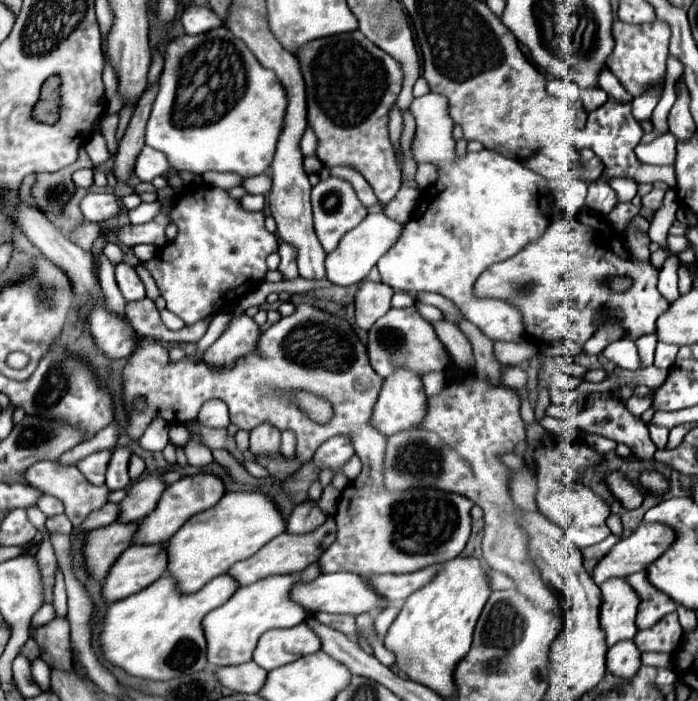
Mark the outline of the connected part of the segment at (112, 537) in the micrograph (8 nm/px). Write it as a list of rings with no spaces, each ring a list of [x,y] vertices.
[[[111,523],[101,529],[93,529],[87,533],[85,543],[85,559],[91,577],[103,581],[111,569],[111,565],[119,559],[119,555],[133,543],[133,535],[137,533],[139,523]]]

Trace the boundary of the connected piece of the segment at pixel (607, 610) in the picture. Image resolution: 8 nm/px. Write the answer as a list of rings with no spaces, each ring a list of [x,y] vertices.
[[[611,577],[601,585],[601,593],[601,627],[607,633],[607,647],[613,647],[617,641],[633,639],[637,633],[635,617],[641,597],[625,577]]]

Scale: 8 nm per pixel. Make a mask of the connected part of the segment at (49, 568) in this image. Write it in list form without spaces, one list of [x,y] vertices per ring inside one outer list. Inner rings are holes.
[[[45,537],[43,543],[39,545],[39,565],[41,565],[41,575],[43,575],[43,583],[45,583],[45,601],[53,601],[53,573],[57,569],[57,559],[53,555],[53,545],[51,541]]]

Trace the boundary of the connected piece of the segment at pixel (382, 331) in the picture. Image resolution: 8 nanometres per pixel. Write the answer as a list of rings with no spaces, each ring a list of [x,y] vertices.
[[[415,305],[405,309],[391,307],[371,329],[369,329],[369,359],[371,367],[381,375],[389,377],[397,367],[407,365],[409,369],[417,371],[419,375],[425,375],[429,371],[443,371],[449,365],[447,351],[439,337],[435,335],[435,329],[431,323],[427,323]]]

